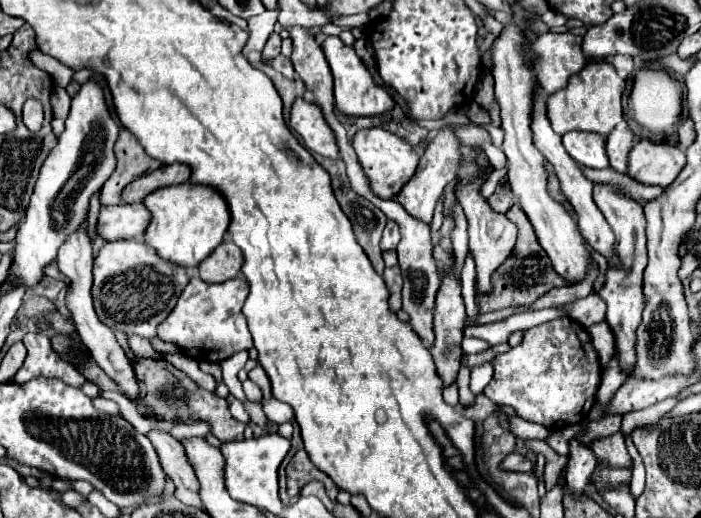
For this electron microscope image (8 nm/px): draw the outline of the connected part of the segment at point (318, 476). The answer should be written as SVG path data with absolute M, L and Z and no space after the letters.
M298 450L292 456L292 460L286 466L286 478L288 478L288 496L292 496L292 498L298 496L300 490L302 490L302 486L308 484L310 480L322 482L326 486L326 494L330 496L330 500L336 500L336 496L338 496L336 484L330 480L330 476L326 476L322 470L318 470L310 462L306 450Z

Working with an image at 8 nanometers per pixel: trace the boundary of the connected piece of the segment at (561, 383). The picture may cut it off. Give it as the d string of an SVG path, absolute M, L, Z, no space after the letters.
M568 316L526 330L522 342L496 356L492 366L494 378L484 388L484 394L494 404L510 406L520 418L546 428L582 422L594 406L594 394L602 380L600 358L590 334Z

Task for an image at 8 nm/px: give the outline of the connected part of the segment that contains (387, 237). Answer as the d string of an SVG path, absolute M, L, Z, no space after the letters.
M388 220L386 228L384 228L384 234L382 234L382 242L380 242L380 246L382 246L382 250L384 250L384 252L386 252L386 250L396 250L398 242L400 242L398 226L394 226L394 222L392 222L392 220Z

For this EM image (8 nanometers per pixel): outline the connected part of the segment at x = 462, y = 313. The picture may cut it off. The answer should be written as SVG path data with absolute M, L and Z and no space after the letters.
M450 264L450 270L446 270L446 274L442 274L442 284L440 284L440 290L438 290L438 296L436 296L436 310L434 310L434 332L436 332L436 342L432 346L432 356L434 356L434 362L436 362L436 368L438 368L438 376L442 378L444 386L452 384L456 380L456 374L458 374L458 368L460 368L460 356L462 356L462 348L460 348L460 342L462 342L462 330L466 326L466 310L464 310L464 300L462 300L462 284L456 276L456 268L454 264Z

